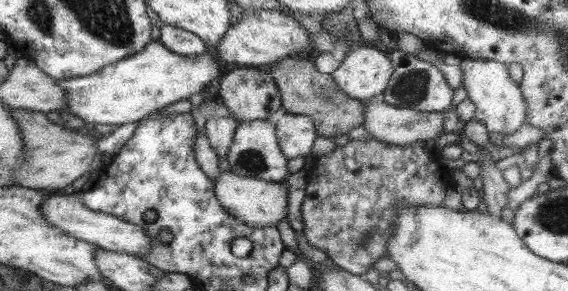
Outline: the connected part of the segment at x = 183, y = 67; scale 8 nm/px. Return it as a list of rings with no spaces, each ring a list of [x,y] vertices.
[[[152,40],[141,52],[103,66],[85,76],[54,79],[64,90],[64,108],[89,124],[127,124],[182,98],[196,100],[217,76],[217,63],[207,52],[195,57],[169,52],[159,40]]]

